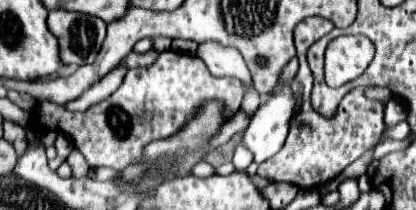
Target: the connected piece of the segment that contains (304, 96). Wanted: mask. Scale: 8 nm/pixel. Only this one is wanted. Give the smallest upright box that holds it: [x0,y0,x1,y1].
[257,18,385,190]

